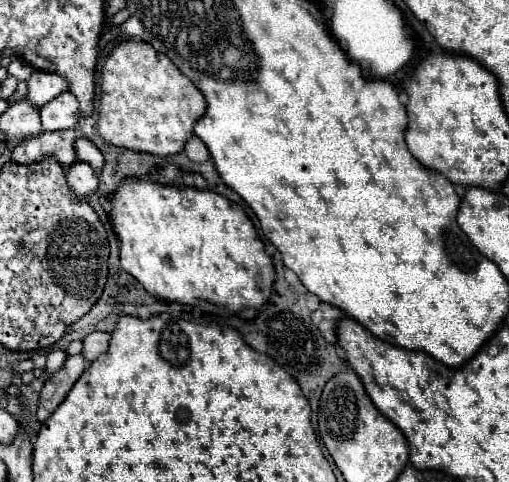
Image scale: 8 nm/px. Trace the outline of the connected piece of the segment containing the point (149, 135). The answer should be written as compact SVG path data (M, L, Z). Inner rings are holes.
M128 40L114 48L114 52L106 58L106 64L100 74L100 118L98 132L100 136L114 146L128 148L134 152L148 152L156 156L170 156L184 150L188 138L194 136L194 122L206 114L206 100L202 92L188 80L176 66L166 58L166 54L154 50L146 42Z

